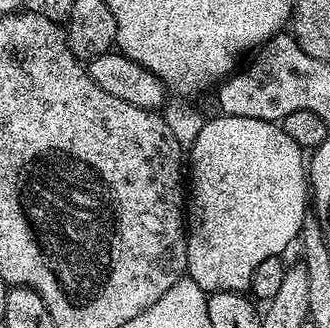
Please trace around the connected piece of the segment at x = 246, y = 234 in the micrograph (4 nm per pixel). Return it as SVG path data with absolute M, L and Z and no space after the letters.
M229 113L215 116L205 120L190 146L192 161L190 157L190 196L186 201L186 273L205 294L218 291L244 293L251 286L258 263L287 254L288 244L291 241L293 244L300 236L300 228L310 209L306 153L275 121L246 119Z

